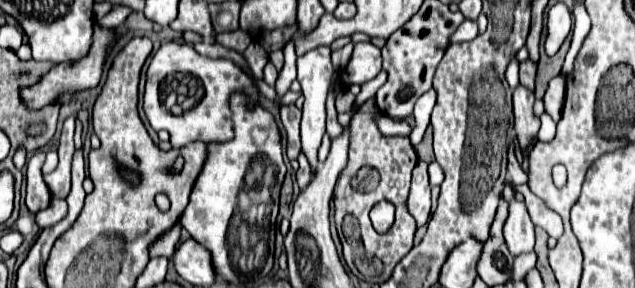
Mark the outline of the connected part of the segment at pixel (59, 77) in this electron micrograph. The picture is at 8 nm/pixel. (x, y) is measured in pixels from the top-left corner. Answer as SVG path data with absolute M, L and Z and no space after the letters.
M99 24L93 26L93 42L91 42L91 48L89 52L79 58L79 60L65 60L61 64L55 64L45 76L41 76L41 80L33 86L25 86L21 90L21 98L23 98L23 104L29 108L29 110L41 110L45 106L51 106L63 98L75 98L75 94L79 94L81 90L89 90L89 88L95 88L101 80L101 74L103 74L103 66L105 66L105 56L107 56L107 50L109 46L117 42L117 30L111 30L111 28L101 28Z

